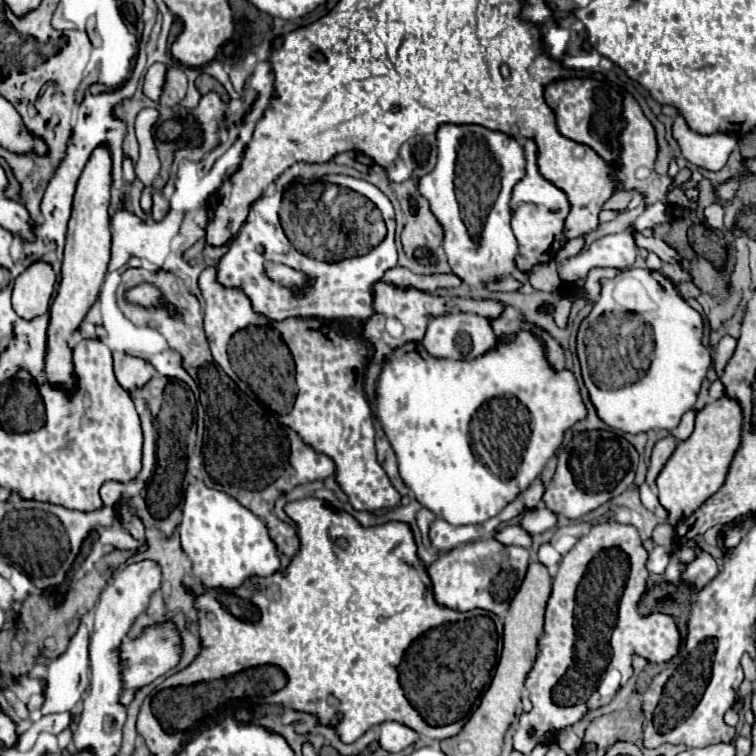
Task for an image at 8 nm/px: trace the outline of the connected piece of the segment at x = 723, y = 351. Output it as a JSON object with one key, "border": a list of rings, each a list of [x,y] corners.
{"border":[[[724,336],[720,342],[718,342],[718,356],[714,360],[714,370],[718,376],[722,376],[730,356],[734,354],[734,348],[736,348],[736,340],[732,336]]]}

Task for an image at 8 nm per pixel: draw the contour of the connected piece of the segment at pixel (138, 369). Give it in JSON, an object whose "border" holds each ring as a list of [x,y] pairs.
{"border":[[[114,352],[114,372],[120,386],[130,392],[142,388],[156,374],[156,368],[142,358],[124,352]]]}

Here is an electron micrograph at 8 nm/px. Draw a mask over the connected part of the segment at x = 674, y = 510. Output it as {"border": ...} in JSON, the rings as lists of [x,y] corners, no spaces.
{"border":[[[728,396],[706,404],[696,414],[696,428],[688,440],[680,442],[670,460],[666,462],[664,470],[660,472],[658,484],[658,498],[662,506],[670,512],[668,522],[676,526],[682,518],[696,512],[704,500],[708,500],[726,480],[726,472],[734,452],[738,450],[742,434],[742,406],[738,400],[730,400]]]}

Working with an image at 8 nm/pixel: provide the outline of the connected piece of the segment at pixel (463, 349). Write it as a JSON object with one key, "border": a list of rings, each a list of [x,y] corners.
{"border":[[[444,314],[436,316],[428,322],[426,336],[422,340],[422,346],[436,358],[452,358],[452,360],[474,360],[486,350],[490,350],[498,342],[492,324],[488,318],[478,314]]]}

